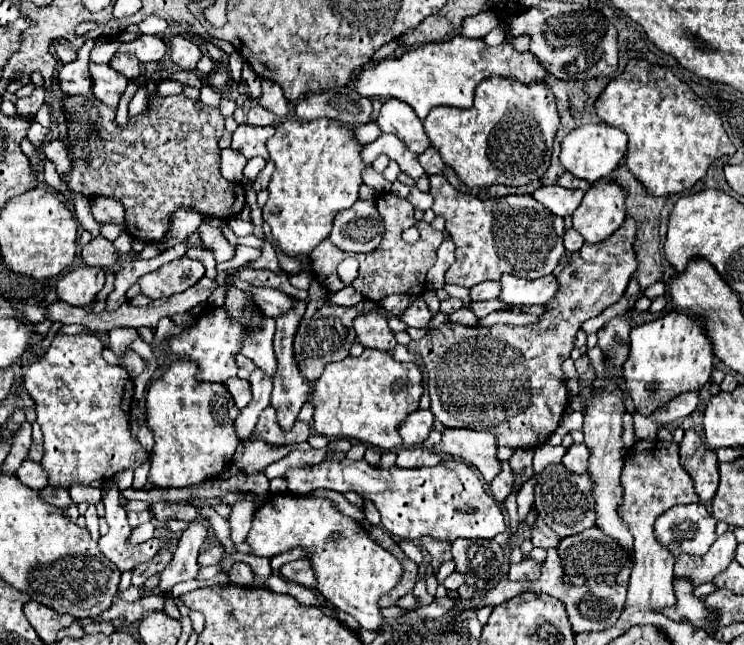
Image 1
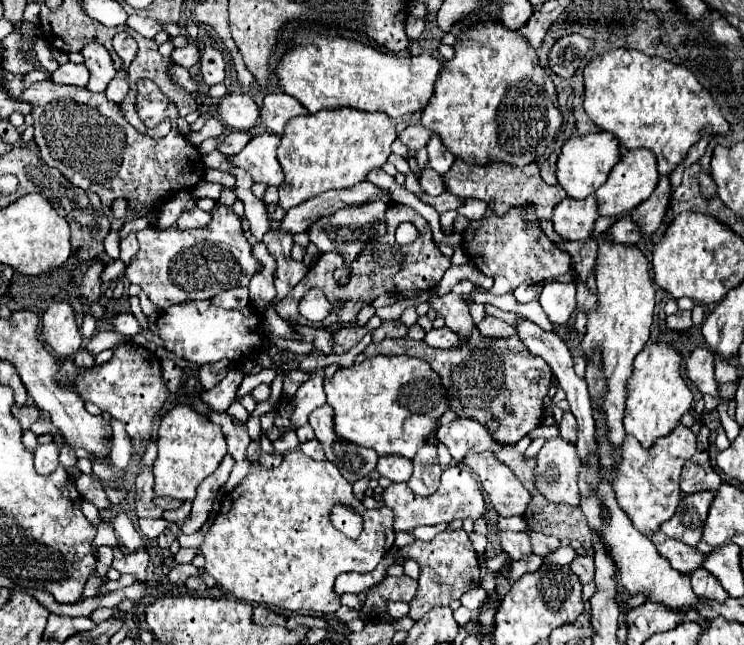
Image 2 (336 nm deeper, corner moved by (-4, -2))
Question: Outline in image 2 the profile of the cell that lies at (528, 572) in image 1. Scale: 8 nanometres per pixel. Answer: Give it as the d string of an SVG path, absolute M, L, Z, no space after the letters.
M501 531L499 537L501 537L501 547L503 547L503 551L507 551L513 561L517 561L517 559L533 553L533 551L531 551L531 543L529 543L529 537L527 537L525 531L521 531L521 533Z

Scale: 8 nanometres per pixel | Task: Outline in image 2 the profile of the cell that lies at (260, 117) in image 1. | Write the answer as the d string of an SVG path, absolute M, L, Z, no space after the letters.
M231 131L231 133L223 139L223 143L219 145L219 151L225 153L225 155L237 155L249 141L251 141L251 133Z

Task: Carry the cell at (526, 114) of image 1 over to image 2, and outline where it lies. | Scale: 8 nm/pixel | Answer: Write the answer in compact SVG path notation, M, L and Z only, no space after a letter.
M483 15L471 31L457 39L455 57L445 61L445 71L441 71L435 83L435 95L423 109L423 125L435 131L455 157L473 165L503 163L525 167L529 163L537 163L547 145L553 143L561 123L563 117L557 105L555 85L539 65L535 51L527 47L521 35L495 23L491 15Z

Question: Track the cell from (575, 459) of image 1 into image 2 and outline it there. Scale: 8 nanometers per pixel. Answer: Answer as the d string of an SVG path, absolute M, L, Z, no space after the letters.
M571 413L563 415L563 419L559 423L559 431L561 431L561 437L565 441L569 441L573 445L577 443L577 421L575 421L575 417Z

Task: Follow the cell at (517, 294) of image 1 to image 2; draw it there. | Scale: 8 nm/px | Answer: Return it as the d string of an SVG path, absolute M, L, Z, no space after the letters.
M545 283L543 291L539 293L539 303L547 313L549 321L555 325L563 325L575 311L575 283Z

